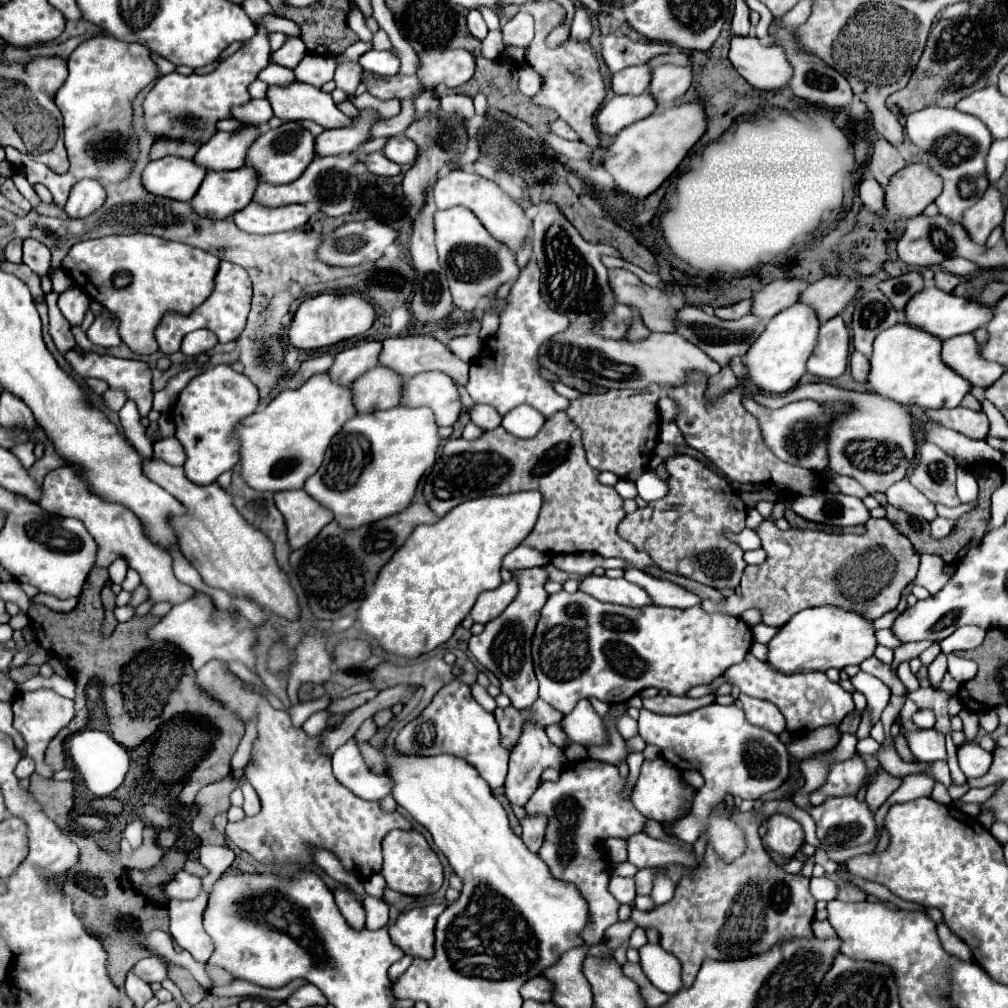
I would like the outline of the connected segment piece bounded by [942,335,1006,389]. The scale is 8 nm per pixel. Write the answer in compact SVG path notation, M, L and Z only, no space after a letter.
M958 335L954 339L946 339L942 349L942 361L948 367L954 367L954 371L958 371L958 375L962 375L964 379L970 379L974 387L982 389L990 387L1006 371L1002 365L986 361L980 355L980 345L974 335Z

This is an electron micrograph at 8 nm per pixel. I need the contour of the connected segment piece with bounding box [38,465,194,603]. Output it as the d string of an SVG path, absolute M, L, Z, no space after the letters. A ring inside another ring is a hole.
M72 465L58 467L44 477L42 497L40 497L38 505L48 513L54 513L60 517L76 517L76 519L84 521L86 529L92 533L92 537L98 543L96 565L108 567L114 559L124 557L128 561L128 567L132 567L140 573L142 583L148 587L152 601L182 603L194 595L192 587L180 583L174 577L170 555L164 553L164 549L160 545L156 545L154 541L150 541L146 537L142 521L128 507L124 507L120 503L106 503L102 497L98 497Z

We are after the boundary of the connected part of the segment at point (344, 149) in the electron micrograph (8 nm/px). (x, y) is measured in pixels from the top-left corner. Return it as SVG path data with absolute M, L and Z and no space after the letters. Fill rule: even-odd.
M360 109L358 117L352 119L352 125L326 129L316 137L318 155L348 155L356 151L362 143L370 141L370 129L380 121L380 115L374 109Z

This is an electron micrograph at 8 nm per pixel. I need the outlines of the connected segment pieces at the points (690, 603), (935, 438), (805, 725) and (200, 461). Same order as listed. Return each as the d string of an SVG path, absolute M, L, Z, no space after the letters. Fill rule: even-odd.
M628 569L624 573L626 579L630 579L632 583L638 583L640 587L646 587L646 591L650 591L650 595L654 595L654 603L662 605L662 607L676 607L676 609L688 609L700 603L700 597L686 591L680 585L674 585L670 581L664 579L656 579L646 575L640 569Z
M934 421L922 423L922 435L926 441L938 445L942 451L952 455L960 465L970 465L976 461L1000 461L1002 453L992 449L986 441L974 441L958 431L946 429Z
M752 653L746 655L744 661L728 667L720 677L716 677L710 687L712 693L716 693L716 689L722 683L734 683L742 693L746 693L748 697L756 697L756 699L764 699L774 703L782 715L786 717L786 729L790 733L802 731L802 729L816 729L822 725L832 723L840 723L840 719L844 719L850 709L854 709L854 701L852 701L852 693L844 691L838 683L830 681L826 677L826 673L820 671L808 671L808 673L780 673L776 671L772 665L758 661ZM814 691L818 691L814 695ZM832 711L832 715L830 715Z
M216 365L192 377L182 389L176 407L170 411L170 419L176 421L176 439L184 445L188 457L184 469L192 483L214 483L224 471L230 471L240 461L234 429L242 419L252 415L256 407L258 389L244 373L236 373L230 365Z

